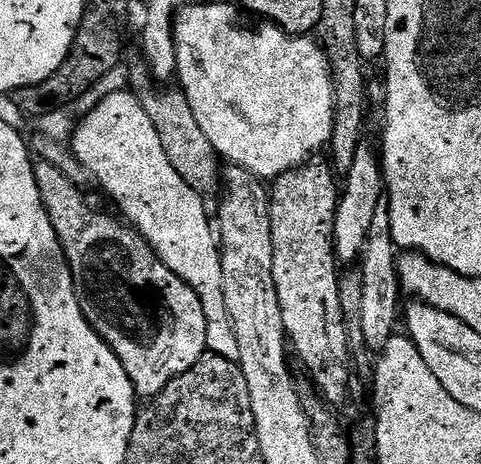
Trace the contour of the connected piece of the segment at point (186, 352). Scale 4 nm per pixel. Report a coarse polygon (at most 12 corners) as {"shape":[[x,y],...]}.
{"shape":[[37,160],[82,315],[137,398],[207,350],[200,298]]}

